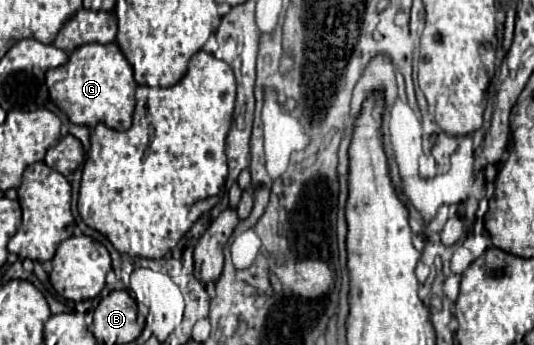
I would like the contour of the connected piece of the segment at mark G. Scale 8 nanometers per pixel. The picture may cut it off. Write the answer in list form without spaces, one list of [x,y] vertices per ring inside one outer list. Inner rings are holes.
[[[85,44],[77,48],[67,64],[51,68],[47,72],[49,96],[57,108],[61,108],[73,124],[95,128],[99,122],[115,130],[127,130],[135,110],[135,88],[133,68],[123,56],[121,48],[111,44]]]

